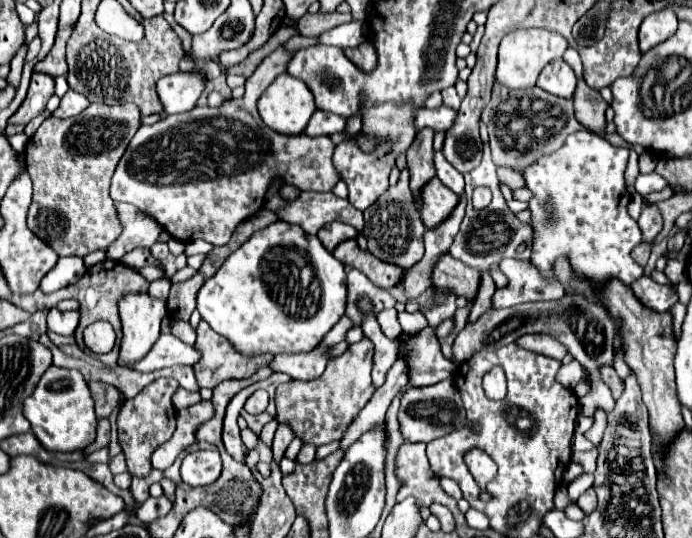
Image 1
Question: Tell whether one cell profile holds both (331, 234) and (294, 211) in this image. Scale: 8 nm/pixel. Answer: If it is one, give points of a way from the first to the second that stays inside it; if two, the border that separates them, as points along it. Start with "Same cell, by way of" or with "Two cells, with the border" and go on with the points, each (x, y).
Two cells, with the border (317, 236), (319, 230), (323, 228), (324, 225), (327, 225), (332, 221), (341, 221), (350, 224), (352, 225), (352, 227), (355, 227), (359, 232)

